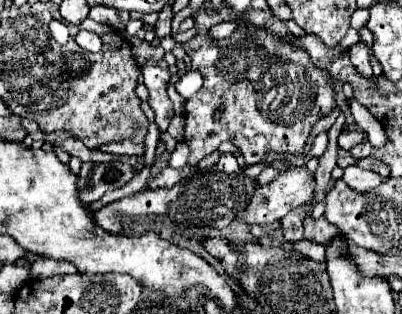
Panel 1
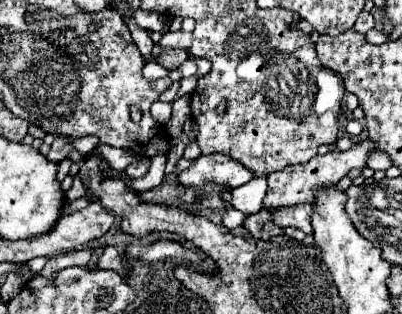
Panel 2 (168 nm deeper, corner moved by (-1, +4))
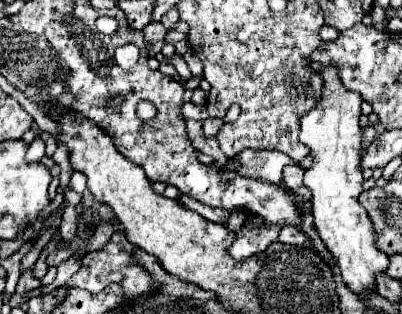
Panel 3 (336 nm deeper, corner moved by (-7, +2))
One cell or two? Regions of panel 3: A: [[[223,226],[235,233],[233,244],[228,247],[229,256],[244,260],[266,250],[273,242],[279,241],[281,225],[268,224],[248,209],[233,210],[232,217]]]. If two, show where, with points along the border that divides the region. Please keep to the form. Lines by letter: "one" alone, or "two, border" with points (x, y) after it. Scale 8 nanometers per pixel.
A: one

